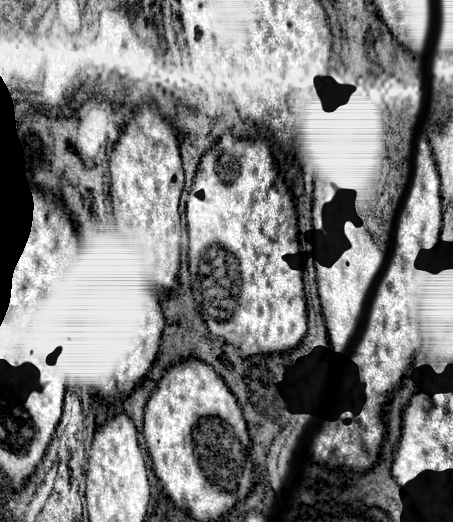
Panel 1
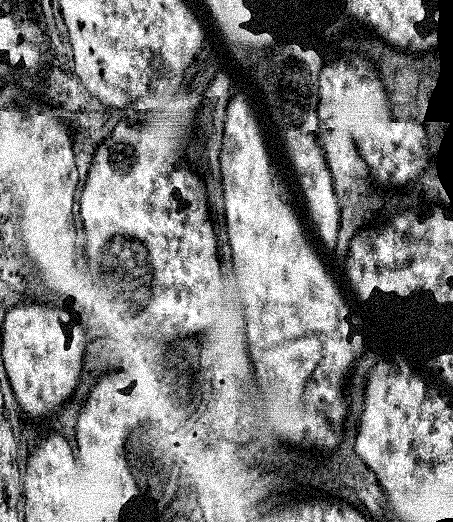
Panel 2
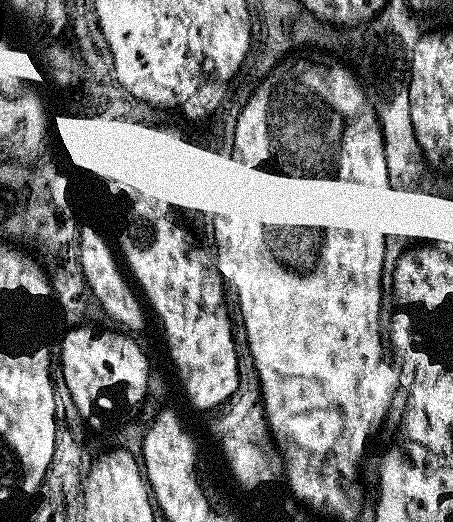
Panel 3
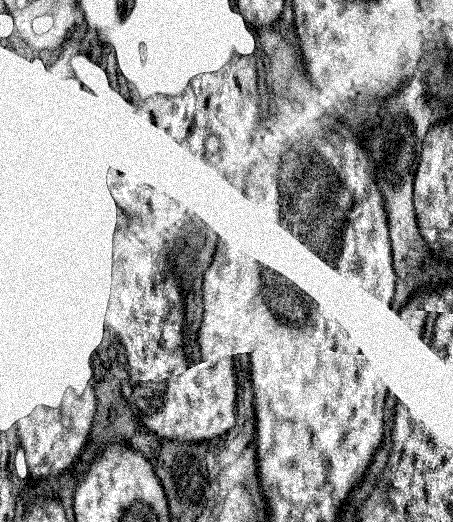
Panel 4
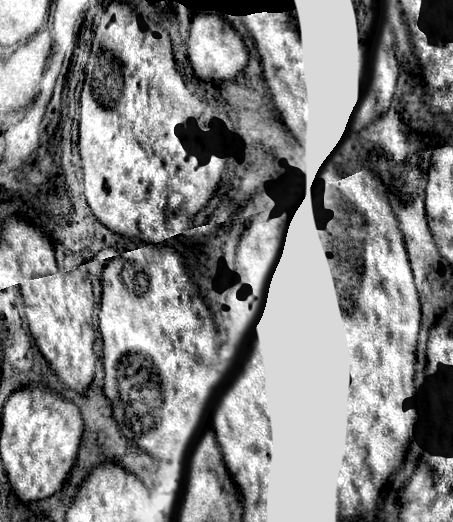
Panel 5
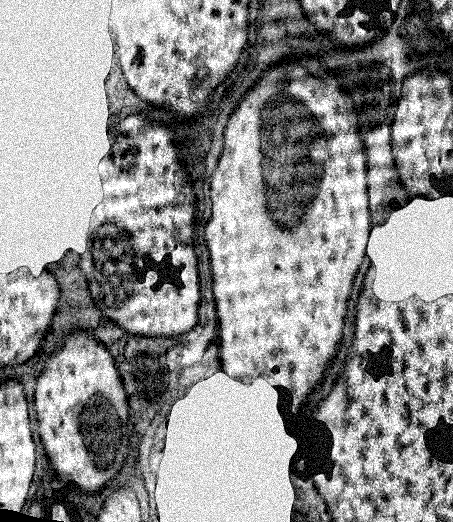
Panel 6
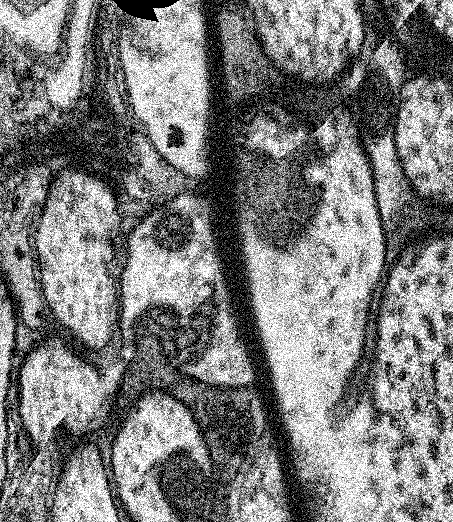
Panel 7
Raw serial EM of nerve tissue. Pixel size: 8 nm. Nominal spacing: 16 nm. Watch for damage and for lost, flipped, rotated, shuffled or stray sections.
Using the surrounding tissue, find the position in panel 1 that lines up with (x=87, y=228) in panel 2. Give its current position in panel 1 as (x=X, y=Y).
(x=190, y=232)

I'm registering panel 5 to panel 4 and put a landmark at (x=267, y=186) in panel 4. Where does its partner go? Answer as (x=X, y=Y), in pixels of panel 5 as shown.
(x=262, y=245)

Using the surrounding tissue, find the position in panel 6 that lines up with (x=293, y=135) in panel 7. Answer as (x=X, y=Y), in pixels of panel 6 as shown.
(x=326, y=89)

